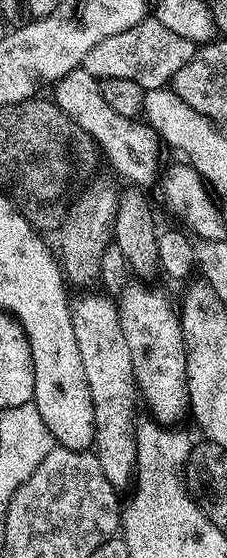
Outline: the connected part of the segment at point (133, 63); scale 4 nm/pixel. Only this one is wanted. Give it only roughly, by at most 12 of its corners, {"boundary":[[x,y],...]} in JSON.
{"boundary":[[154,17],[93,45],[100,81],[166,87],[196,44]]}

